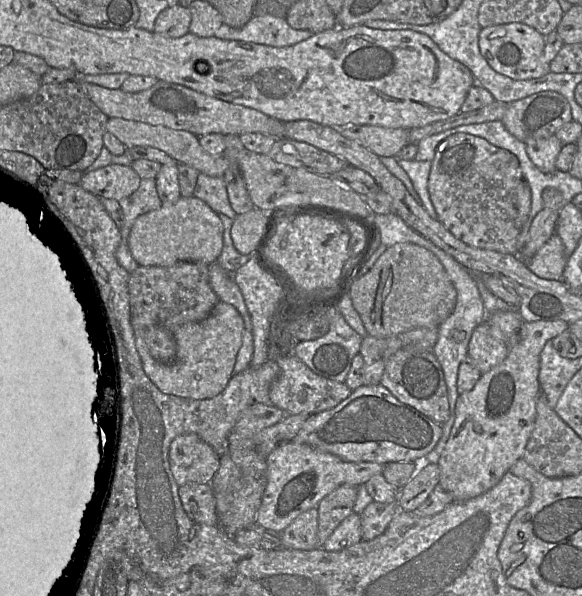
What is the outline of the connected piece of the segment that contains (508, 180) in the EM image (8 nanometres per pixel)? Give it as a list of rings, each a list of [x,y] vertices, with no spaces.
[[[455,133],[435,152],[428,178],[428,191],[437,219],[457,239],[476,248],[517,255],[521,232],[517,226],[518,187],[523,173],[518,158],[486,139]]]

